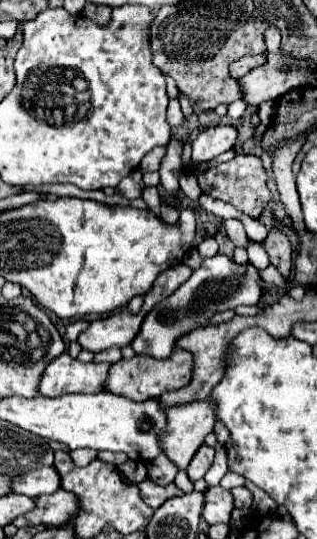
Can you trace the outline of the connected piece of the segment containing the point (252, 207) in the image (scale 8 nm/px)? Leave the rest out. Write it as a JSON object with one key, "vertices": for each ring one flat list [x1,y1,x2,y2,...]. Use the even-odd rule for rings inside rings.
{"vertices":[[182,138,182,164,186,168,186,172,194,174,202,192,212,196,212,198,218,198,218,200,224,200,228,204,232,204,236,210,248,214,248,216,258,216,264,206,270,202,270,190,266,188,266,170,260,162,258,156,250,156,250,154,238,154,234,156,232,160,228,162,222,162,222,164,216,164,212,168,206,168,206,164,210,162,192,162,192,156,190,156,192,148,190,148,190,138]]}

